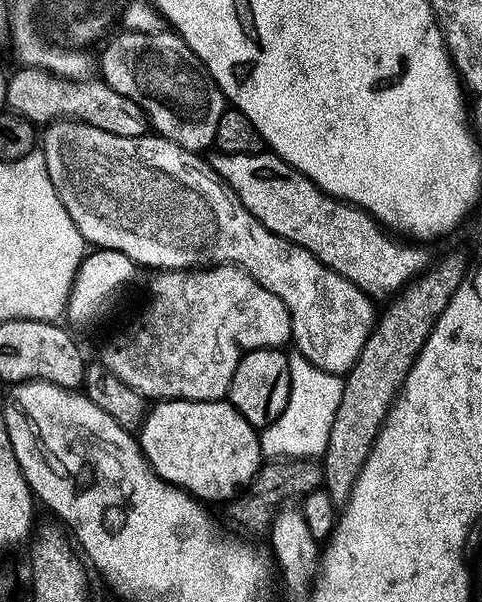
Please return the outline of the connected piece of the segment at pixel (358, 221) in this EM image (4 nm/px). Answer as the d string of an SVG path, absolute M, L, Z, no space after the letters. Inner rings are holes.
M270 150L258 151L256 155L215 151L212 156L211 168L265 229L285 241L301 245L301 249L309 249L317 261L353 281L372 300L386 300L402 291L432 262L433 256L423 248L426 246L415 241L400 241L372 215L325 194L312 179Z

